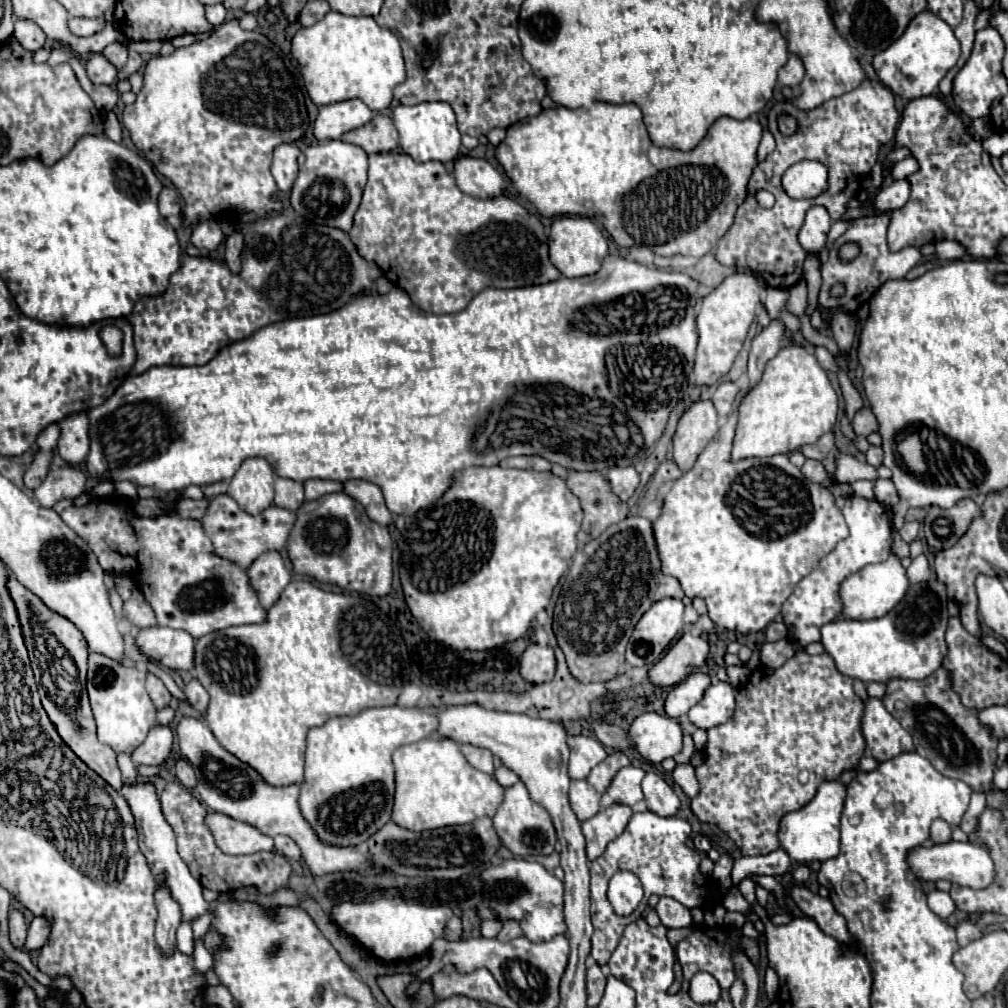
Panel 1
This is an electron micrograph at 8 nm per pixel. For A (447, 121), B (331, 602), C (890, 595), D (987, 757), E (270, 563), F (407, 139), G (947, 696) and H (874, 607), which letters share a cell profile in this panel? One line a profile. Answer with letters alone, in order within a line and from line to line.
A F
B
C H
D G
E

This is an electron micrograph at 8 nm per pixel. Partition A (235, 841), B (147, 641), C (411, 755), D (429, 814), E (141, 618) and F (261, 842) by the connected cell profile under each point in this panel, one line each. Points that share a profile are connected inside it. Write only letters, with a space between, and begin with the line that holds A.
A F
B
C D
E

